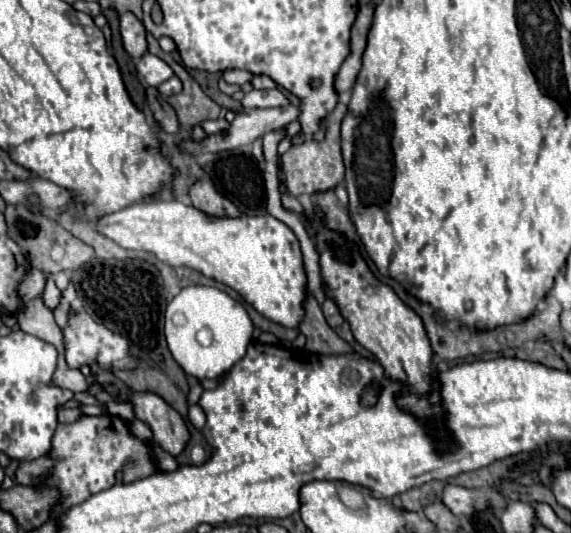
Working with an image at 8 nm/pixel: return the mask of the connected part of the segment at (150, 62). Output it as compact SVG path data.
M144 54L140 58L140 62L136 64L136 72L138 76L142 76L150 86L158 86L164 80L168 80L174 72L170 70L170 66L166 62L162 62L160 58L156 58L154 54Z

